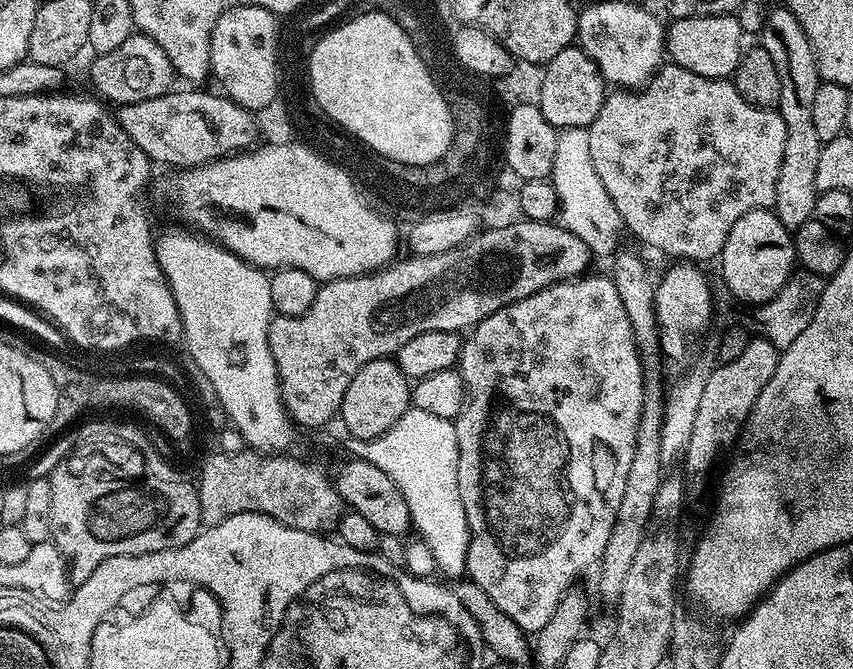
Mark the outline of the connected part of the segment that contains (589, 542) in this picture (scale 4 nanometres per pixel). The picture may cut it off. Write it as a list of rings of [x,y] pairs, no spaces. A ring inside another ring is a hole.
[[[585,274],[577,276],[575,280],[551,284],[549,288],[538,290],[510,306],[502,306],[502,310],[490,314],[467,333],[460,349],[458,371],[464,383],[464,405],[461,406],[460,415],[454,423],[460,451],[458,490],[466,506],[468,525],[472,527],[472,541],[466,554],[466,576],[478,586],[482,586],[494,606],[498,606],[498,610],[502,610],[502,614],[506,614],[506,618],[510,618],[510,622],[517,624],[526,634],[540,632],[542,626],[550,622],[554,610],[558,610],[558,602],[562,602],[564,595],[579,581],[576,579],[587,568],[595,569],[599,565],[606,550],[606,542],[610,542],[610,530],[614,530],[614,518],[618,514],[618,506],[621,505],[622,494],[626,490],[630,462],[634,462],[638,428],[634,416],[640,416],[644,409],[643,399],[638,398],[642,392],[641,385],[628,384],[632,380],[632,372],[628,369],[630,336],[622,298],[618,298],[618,290],[611,275],[592,275]]]

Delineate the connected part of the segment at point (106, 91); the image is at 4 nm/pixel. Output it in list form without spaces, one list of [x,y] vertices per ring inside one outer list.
[[[133,34],[126,38],[126,42],[122,42],[122,46],[93,55],[91,58],[93,60],[88,68],[88,76],[92,79],[93,86],[97,88],[95,91],[105,101],[113,100],[113,105],[116,106],[158,98],[173,91],[172,80],[177,79],[170,58],[166,58],[162,46],[158,46],[158,42],[154,42],[149,36]]]

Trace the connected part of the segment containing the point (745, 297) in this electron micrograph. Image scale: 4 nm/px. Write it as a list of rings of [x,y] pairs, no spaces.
[[[759,208],[742,214],[726,238],[718,265],[724,275],[724,284],[744,304],[759,306],[770,302],[786,286],[797,267],[793,233],[777,218],[775,211]]]

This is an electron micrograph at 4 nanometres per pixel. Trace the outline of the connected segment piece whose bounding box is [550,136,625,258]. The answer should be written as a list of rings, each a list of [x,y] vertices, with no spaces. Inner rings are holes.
[[[564,136],[564,144],[556,144],[550,183],[556,191],[560,227],[570,230],[570,234],[589,244],[593,257],[611,257],[621,247],[620,232],[623,233],[625,227],[593,164],[590,144],[580,144],[580,136]]]

